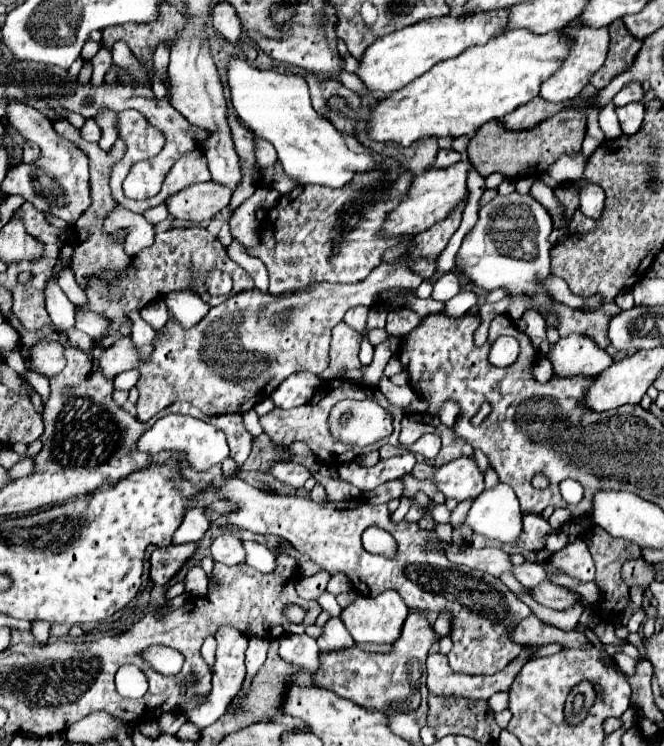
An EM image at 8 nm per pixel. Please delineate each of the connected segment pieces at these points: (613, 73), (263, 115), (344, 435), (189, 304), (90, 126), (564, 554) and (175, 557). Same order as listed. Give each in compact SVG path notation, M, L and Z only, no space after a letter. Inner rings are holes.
M623 19L613 21L609 25L609 37L611 37L611 45L609 45L609 53L607 53L607 61L603 65L603 69L599 69L593 77L591 77L591 85L587 85L583 89L583 99L591 99L595 93L595 89L603 89L609 85L609 81L613 77L617 77L619 73L627 71L631 67L631 61L635 57L635 53L639 53L643 41L633 37L627 27L623 25Z
M243 59L229 61L229 87L235 113L239 121L253 129L257 137L267 139L277 149L279 161L289 177L299 185L325 185L343 187L355 173L367 173L377 169L375 159L369 153L353 153L345 143L345 135L339 133L327 119L323 119L311 105L309 85L303 77L291 73L259 71L249 67Z
M373 399L339 401L329 417L331 433L343 443L367 447L392 433L389 411L377 405ZM349 413L347 423L341 423L341 415Z
M181 291L165 295L165 305L173 319L177 319L185 329L193 327L207 315L209 305L195 291Z
M85 121L81 127L81 135L87 141L99 141L101 139L101 127L97 127L97 121Z
M575 539L571 541L571 545L565 545L565 549L561 549L559 553L553 553L549 563L581 581L595 579L595 565L583 539Z
M197 543L169 545L155 549L150 557L150 579L155 585L167 585L171 577L193 557Z

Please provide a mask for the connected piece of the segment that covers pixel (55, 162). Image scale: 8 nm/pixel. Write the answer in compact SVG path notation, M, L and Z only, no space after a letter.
M9 101L7 107L7 121L27 139L39 145L41 155L33 163L21 163L19 167L11 169L11 175L5 177L1 191L5 195L21 195L25 201L33 203L35 209L41 213L51 213L53 217L65 219L75 223L91 205L89 193L89 169L85 153L75 147L69 139L59 137L53 129L53 123L45 119L37 109L27 107L19 101Z

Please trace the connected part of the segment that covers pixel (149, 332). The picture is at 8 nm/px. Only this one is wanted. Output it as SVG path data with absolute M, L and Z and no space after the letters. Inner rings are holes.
M129 313L129 319L133 321L133 335L131 335L131 339L137 343L137 351L145 359L153 351L153 341L157 337L157 331L151 325L147 325L141 319L139 313Z

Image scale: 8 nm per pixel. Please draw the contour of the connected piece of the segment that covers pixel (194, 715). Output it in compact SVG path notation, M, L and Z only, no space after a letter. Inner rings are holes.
M223 625L223 629L215 633L215 639L217 639L217 651L215 651L215 665L213 665L213 689L207 701L199 705L197 709L189 711L187 715L187 721L199 729L211 725L215 719L219 719L227 711L227 703L239 693L239 687L245 679L245 649L247 649L249 639L243 637L243 633L239 633L237 629L231 629L231 625L229 627Z

